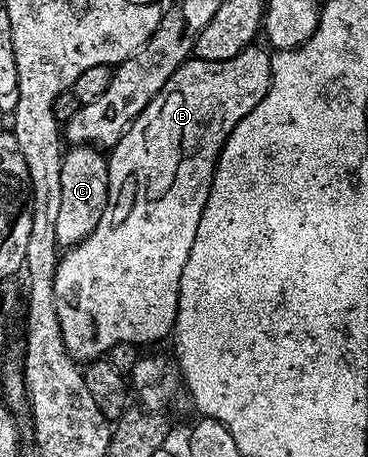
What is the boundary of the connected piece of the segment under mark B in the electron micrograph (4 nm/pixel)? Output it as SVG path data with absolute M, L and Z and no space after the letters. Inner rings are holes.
M248 46L231 60L222 62L190 57L108 151L107 208L103 208L103 216L99 216L99 224L95 224L93 231L79 245L60 255L53 280L55 312L63 344L78 363L88 364L108 355L115 344L157 342L172 335L183 264L187 264L191 244L195 244L195 232L213 187L217 157L235 124L239 124L269 91L271 54L260 50L259 46Z

